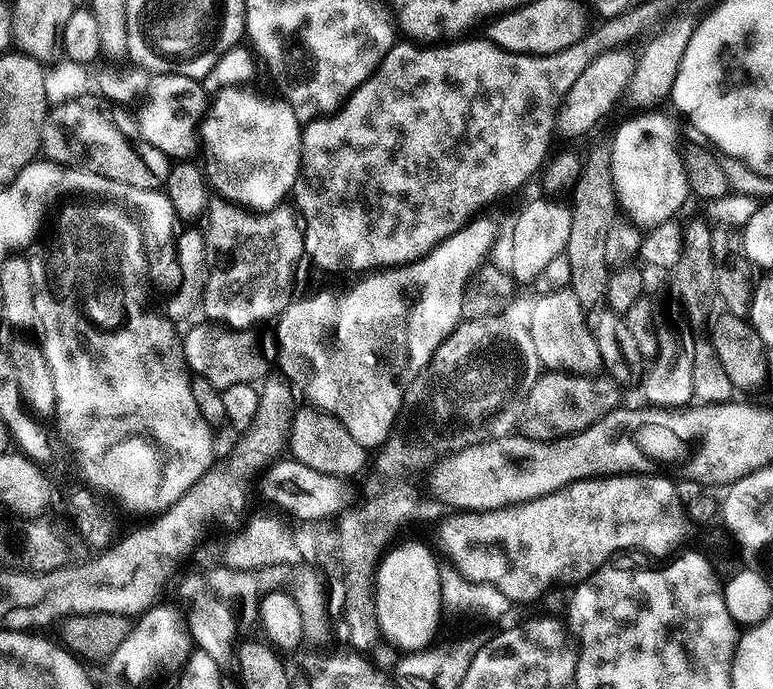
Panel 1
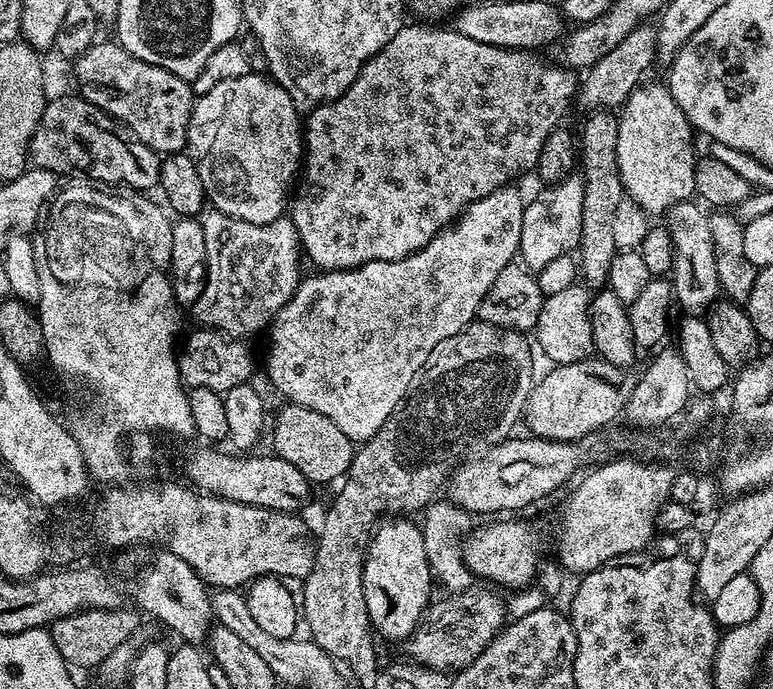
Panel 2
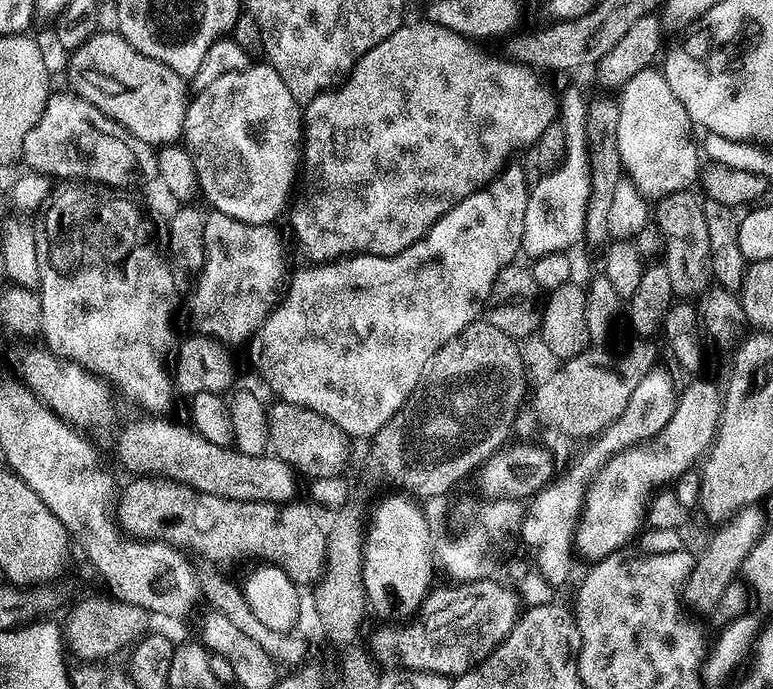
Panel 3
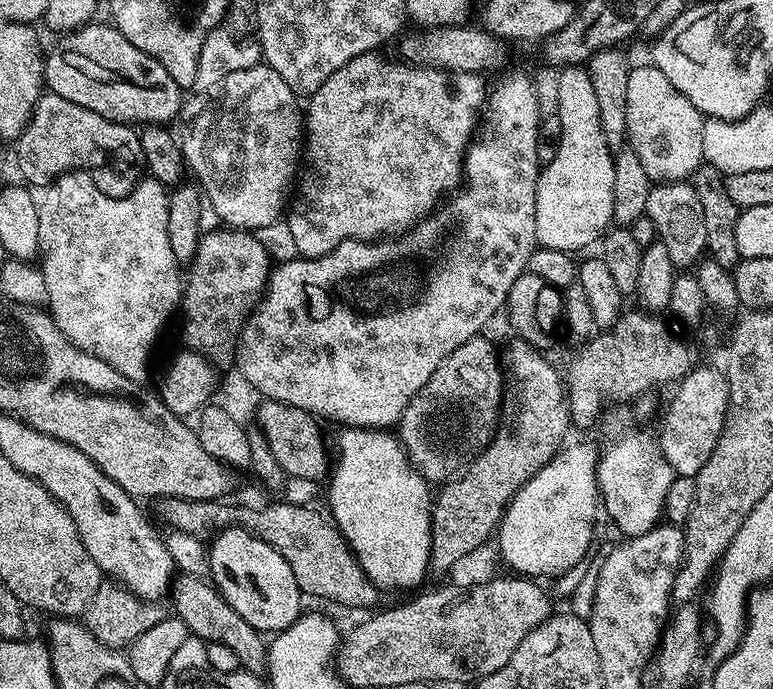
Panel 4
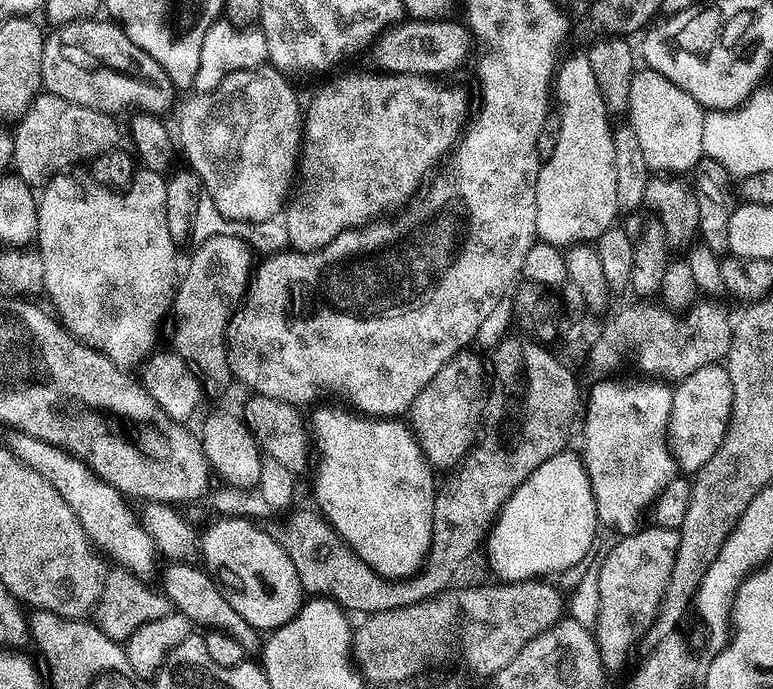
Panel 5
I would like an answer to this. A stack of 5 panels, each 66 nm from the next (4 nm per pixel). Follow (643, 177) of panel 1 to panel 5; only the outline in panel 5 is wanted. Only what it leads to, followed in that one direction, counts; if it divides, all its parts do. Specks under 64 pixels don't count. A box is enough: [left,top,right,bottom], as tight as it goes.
[627,66,706,173]

